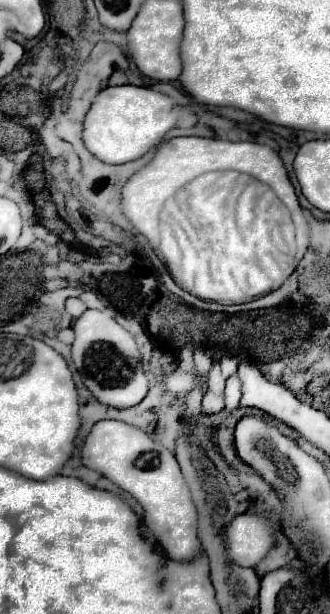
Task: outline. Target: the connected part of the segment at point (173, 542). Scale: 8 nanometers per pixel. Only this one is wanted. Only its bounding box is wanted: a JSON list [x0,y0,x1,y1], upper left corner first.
[83,420,203,562]

